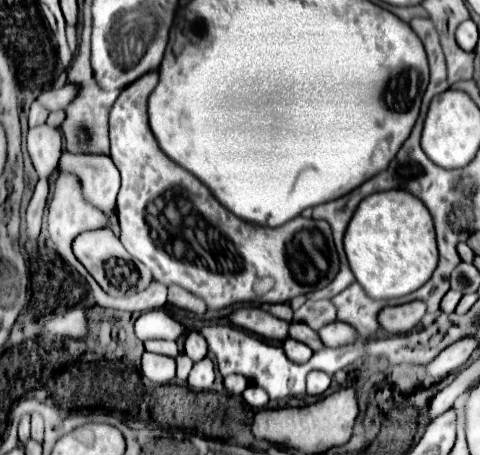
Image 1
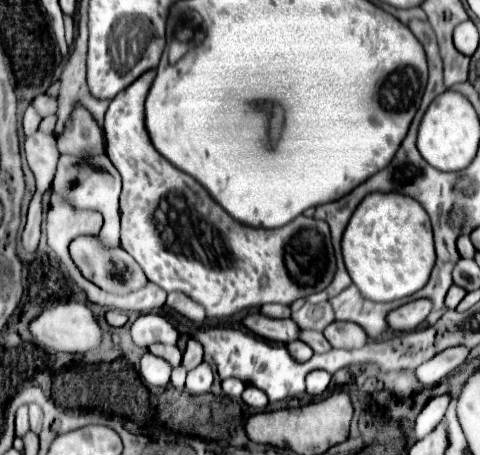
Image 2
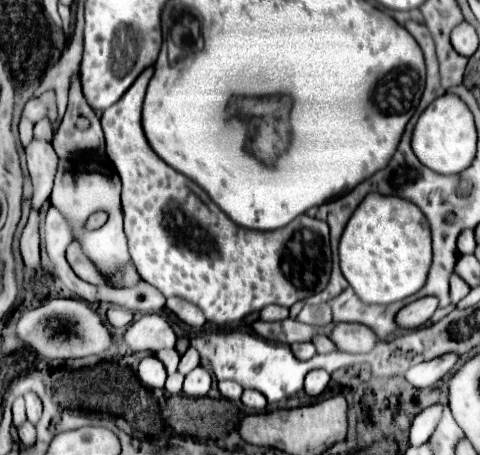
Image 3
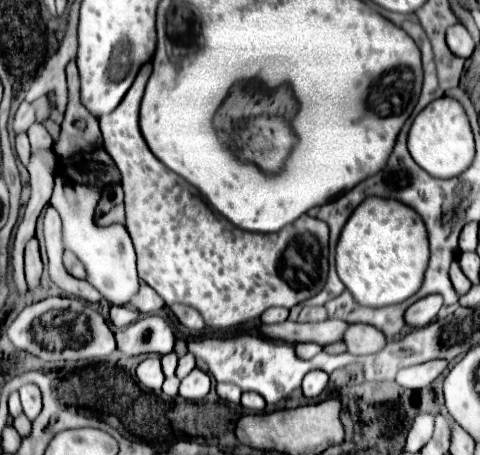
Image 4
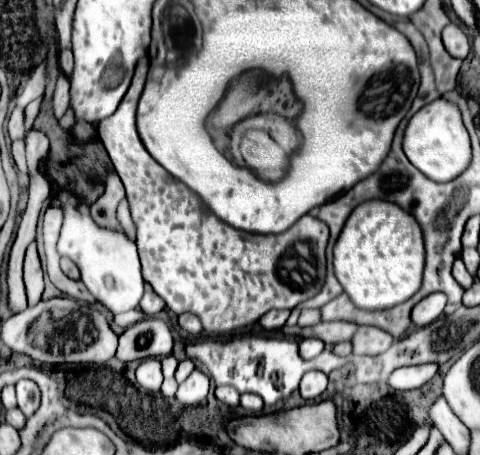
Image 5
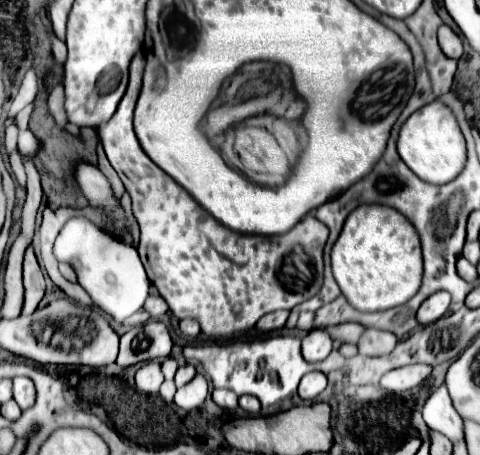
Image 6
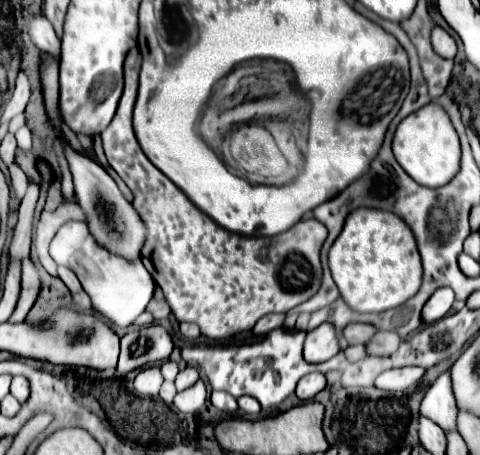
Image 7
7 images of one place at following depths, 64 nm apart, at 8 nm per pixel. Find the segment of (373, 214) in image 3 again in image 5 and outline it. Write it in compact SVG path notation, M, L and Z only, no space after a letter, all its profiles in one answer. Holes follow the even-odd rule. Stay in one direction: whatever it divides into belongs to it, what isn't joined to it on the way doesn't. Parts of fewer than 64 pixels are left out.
M372 200L354 208L334 244L334 274L362 310L386 310L412 298L422 284L424 242L416 220L396 204Z

